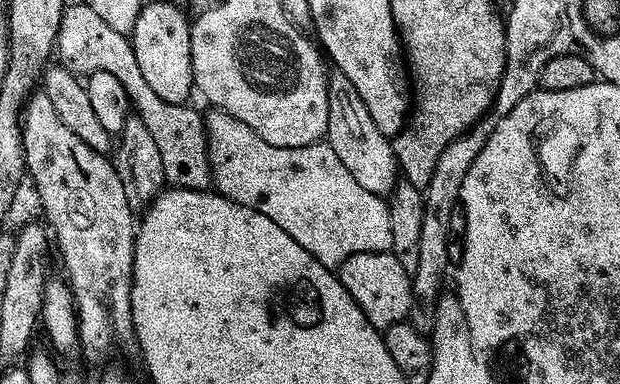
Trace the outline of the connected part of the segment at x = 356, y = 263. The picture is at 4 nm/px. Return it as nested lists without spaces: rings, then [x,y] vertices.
[[[391,252],[357,253],[344,259],[344,263],[338,266],[336,272],[339,281],[348,291],[348,295],[356,299],[360,311],[364,311],[364,315],[379,331],[384,331],[409,318],[412,303],[410,290],[412,277],[406,273],[404,267]]]

